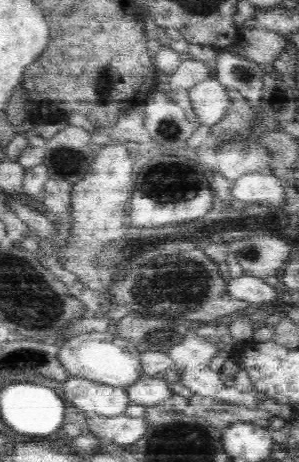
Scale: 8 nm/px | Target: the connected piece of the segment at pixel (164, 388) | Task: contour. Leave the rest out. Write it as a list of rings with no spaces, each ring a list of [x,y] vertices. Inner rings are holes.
[[[143,375],[125,389],[132,404],[141,404],[145,407],[166,401],[177,390],[172,384],[168,384],[162,376],[149,377],[148,375]]]

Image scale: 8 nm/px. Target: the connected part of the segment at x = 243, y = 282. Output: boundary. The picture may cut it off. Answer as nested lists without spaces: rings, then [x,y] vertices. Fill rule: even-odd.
[[[248,274],[230,278],[227,289],[234,298],[257,305],[269,305],[277,295],[274,287],[268,285],[264,279]]]

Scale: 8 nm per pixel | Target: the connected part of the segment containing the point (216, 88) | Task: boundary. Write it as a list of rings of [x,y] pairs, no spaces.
[[[216,75],[209,76],[189,90],[191,105],[202,125],[210,127],[223,120],[232,102],[227,91]]]

